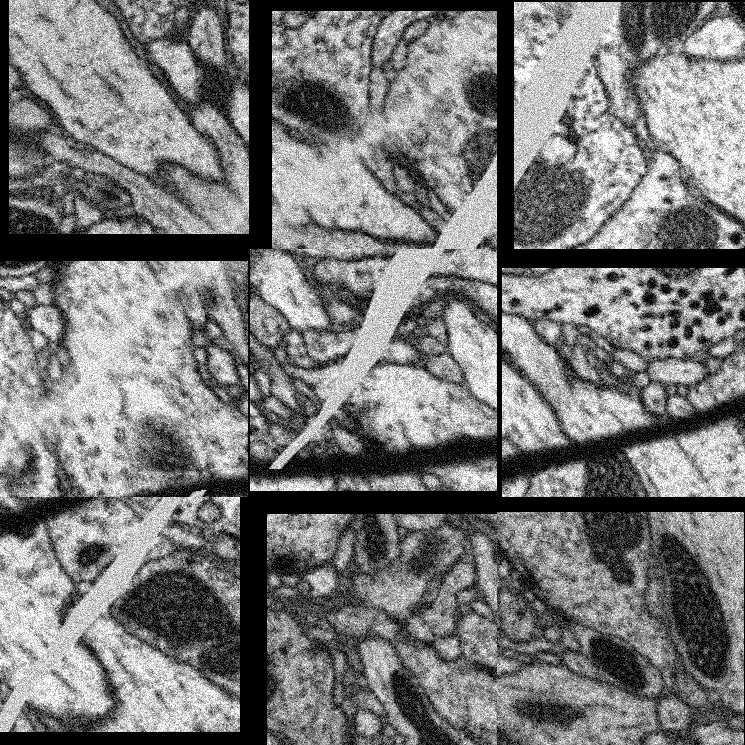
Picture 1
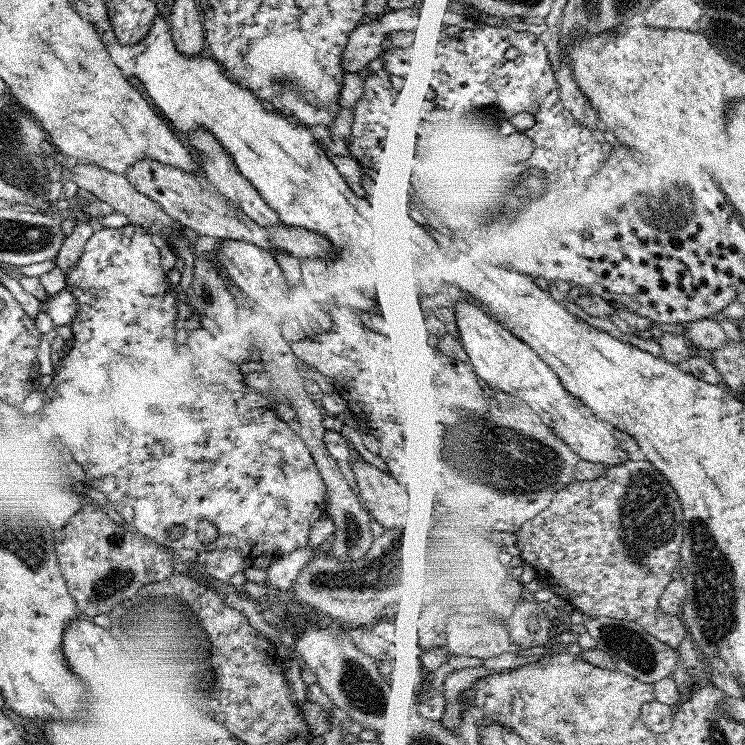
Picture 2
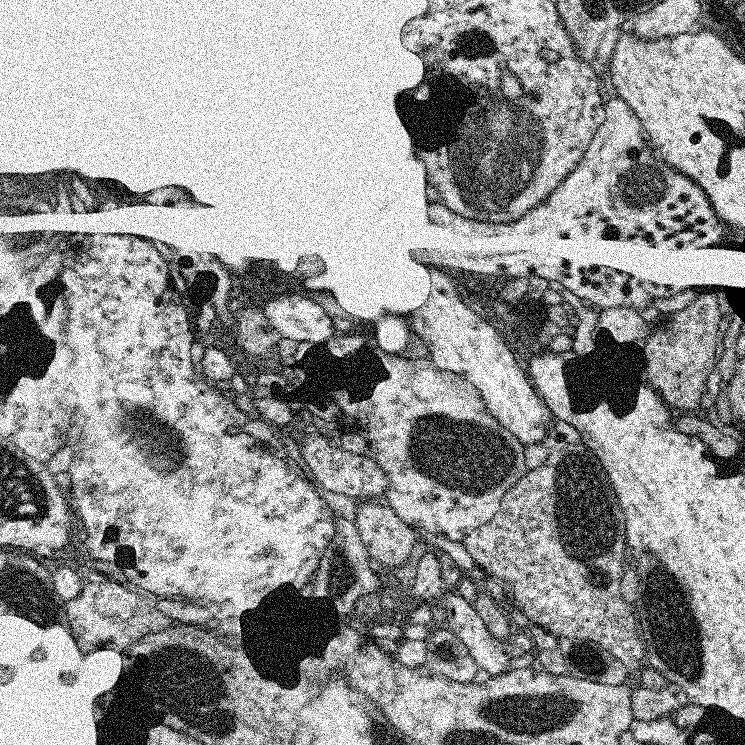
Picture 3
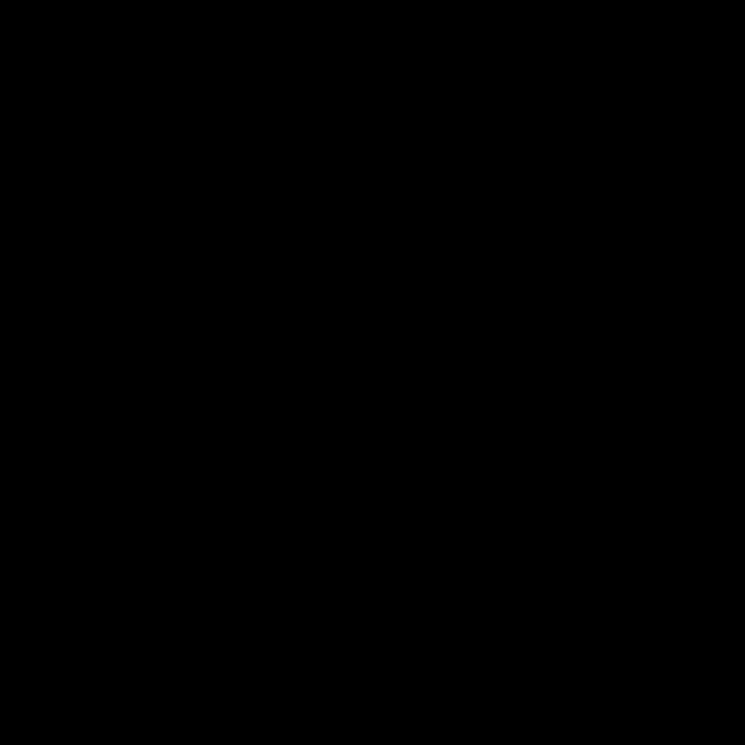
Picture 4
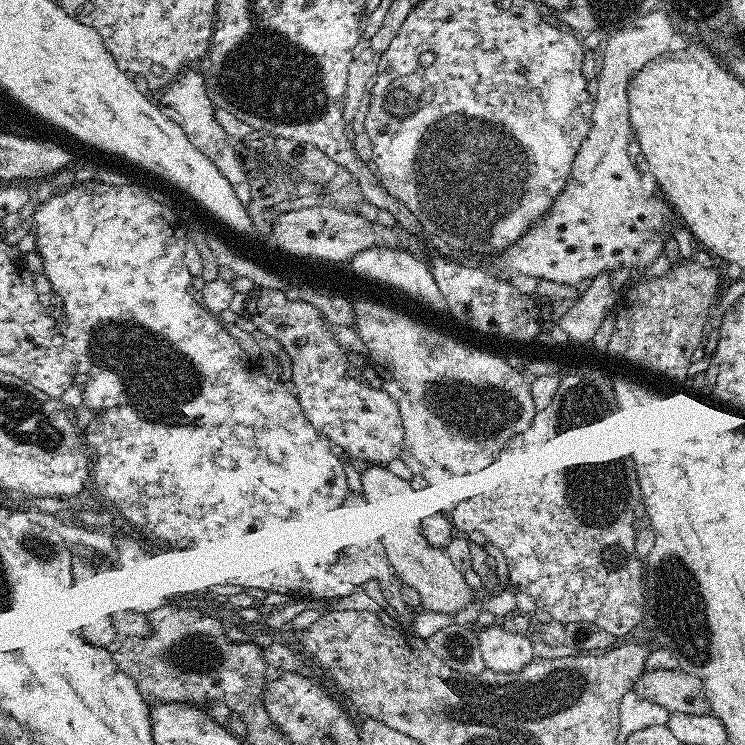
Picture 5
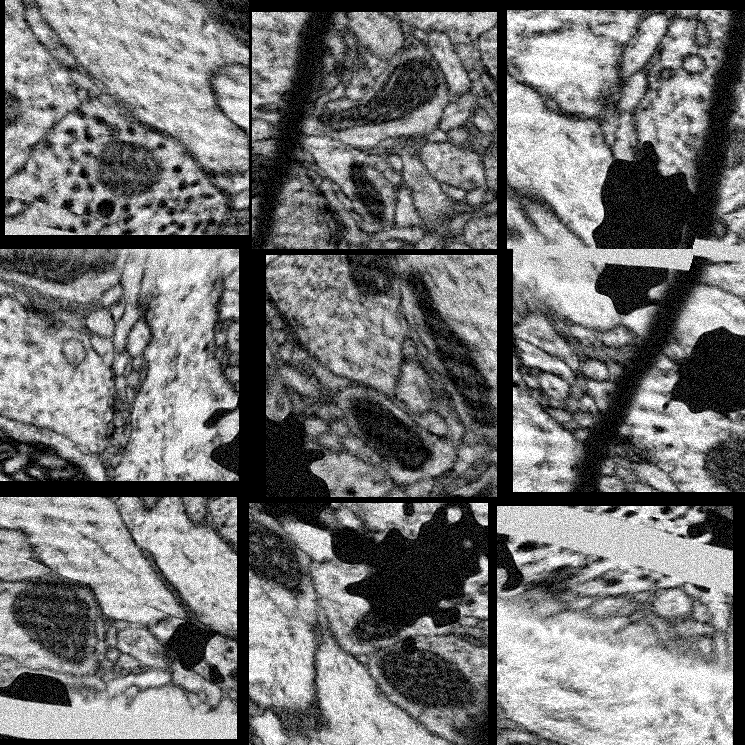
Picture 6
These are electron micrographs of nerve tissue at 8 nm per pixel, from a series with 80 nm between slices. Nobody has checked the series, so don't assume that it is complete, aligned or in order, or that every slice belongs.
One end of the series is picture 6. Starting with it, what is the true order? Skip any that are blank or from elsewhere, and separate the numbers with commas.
6, 2, 1, 3, 5

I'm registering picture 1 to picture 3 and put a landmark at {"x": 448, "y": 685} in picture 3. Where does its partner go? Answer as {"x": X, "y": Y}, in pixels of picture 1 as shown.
{"x": 485, "y": 672}

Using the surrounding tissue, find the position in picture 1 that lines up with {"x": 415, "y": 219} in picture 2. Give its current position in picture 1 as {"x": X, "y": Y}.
{"x": 430, "y": 215}

